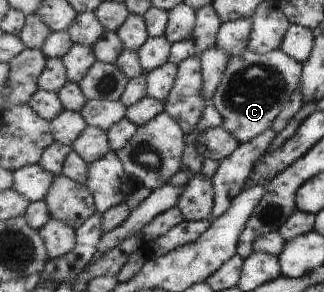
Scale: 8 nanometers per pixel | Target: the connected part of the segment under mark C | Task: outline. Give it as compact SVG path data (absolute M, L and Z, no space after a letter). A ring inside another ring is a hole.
M247 49L243 54L230 58L219 90L211 104L224 116L224 126L245 144L272 129L283 109L290 104L294 92L302 84L305 65L291 58L283 49L264 55Z

